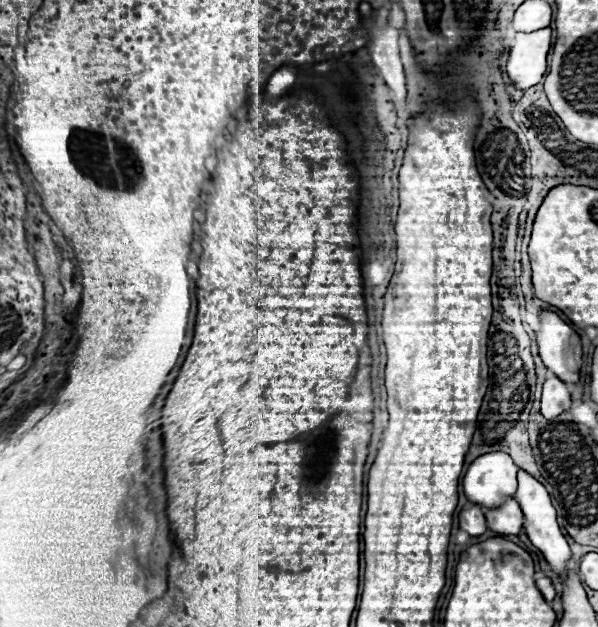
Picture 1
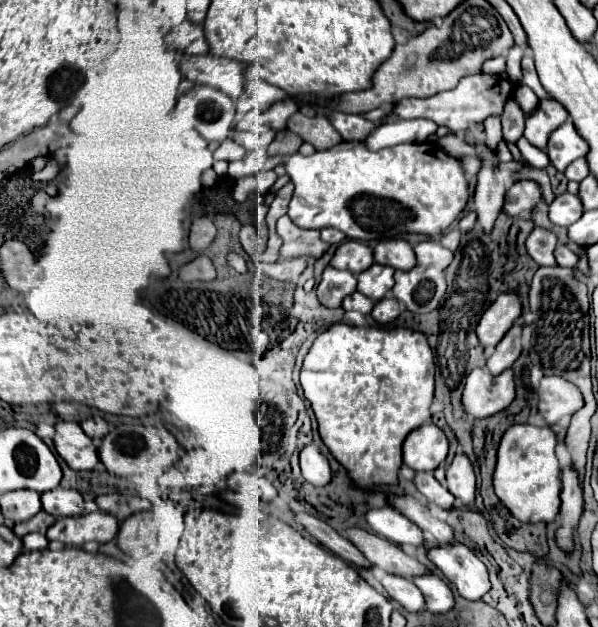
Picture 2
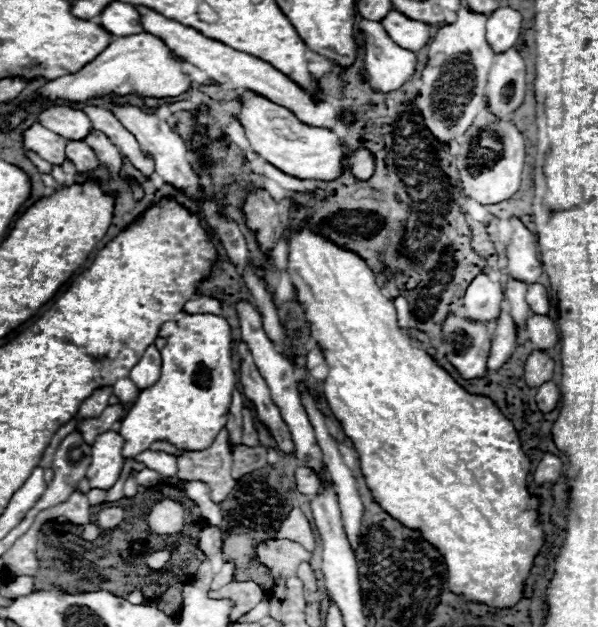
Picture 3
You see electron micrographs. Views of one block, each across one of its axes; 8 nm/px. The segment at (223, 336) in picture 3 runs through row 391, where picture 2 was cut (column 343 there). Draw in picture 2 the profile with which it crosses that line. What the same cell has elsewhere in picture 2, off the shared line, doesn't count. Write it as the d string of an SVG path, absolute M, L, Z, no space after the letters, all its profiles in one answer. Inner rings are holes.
M340 142L330 150L314 152L312 156L288 154L288 156L260 156L258 152L246 152L246 156L238 162L230 162L230 176L242 178L258 172L266 172L266 168L284 166L286 174L294 184L294 200L290 202L288 216L294 224L302 228L336 228L344 232L352 240L382 240L394 238L406 232L416 234L442 234L464 210L468 202L468 180L460 162L448 156L436 142L420 142L420 144L398 144L390 148L382 148L378 152L370 152L362 148L362 144Z

